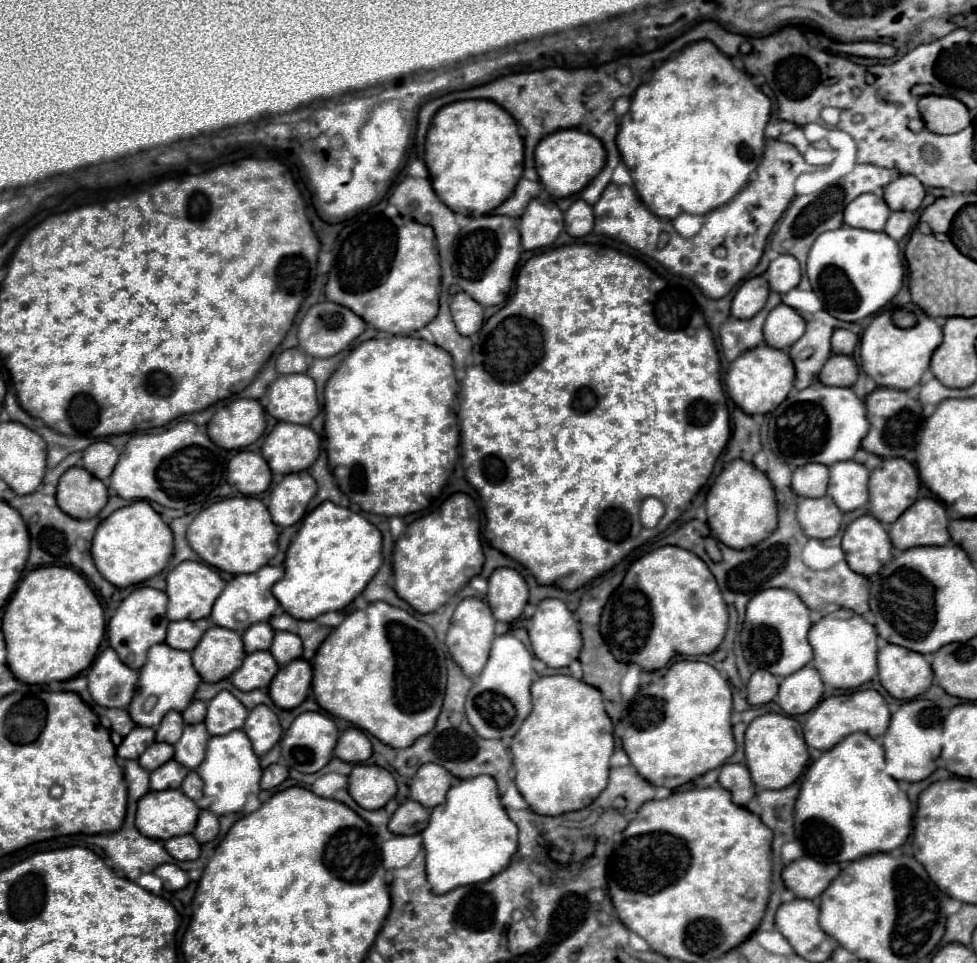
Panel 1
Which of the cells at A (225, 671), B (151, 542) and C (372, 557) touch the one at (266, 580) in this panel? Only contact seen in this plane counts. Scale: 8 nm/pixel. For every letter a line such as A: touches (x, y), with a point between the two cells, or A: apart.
A: touches (227, 628)
B: apart
C: touches (274, 584)

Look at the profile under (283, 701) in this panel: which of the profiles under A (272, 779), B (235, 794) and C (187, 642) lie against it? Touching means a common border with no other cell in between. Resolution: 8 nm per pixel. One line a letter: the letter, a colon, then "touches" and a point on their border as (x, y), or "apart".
A: apart
B: apart
C: apart

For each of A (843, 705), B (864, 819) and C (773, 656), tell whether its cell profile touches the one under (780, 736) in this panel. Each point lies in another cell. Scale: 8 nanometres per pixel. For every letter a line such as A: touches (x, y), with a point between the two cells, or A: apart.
A: touches (803, 735)
B: touches (804, 770)
C: apart

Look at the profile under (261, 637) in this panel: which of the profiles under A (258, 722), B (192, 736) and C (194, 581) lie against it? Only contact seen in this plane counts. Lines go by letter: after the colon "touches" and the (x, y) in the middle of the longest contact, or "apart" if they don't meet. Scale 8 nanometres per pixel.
A: apart
B: apart
C: apart

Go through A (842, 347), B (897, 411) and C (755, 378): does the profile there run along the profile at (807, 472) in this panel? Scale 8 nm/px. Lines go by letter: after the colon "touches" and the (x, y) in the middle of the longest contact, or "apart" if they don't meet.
A: apart
B: apart
C: apart

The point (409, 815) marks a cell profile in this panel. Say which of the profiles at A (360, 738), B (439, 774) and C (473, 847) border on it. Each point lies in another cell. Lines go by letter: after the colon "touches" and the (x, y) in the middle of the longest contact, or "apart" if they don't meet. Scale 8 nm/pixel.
A: apart
B: touches (419, 803)
C: touches (427, 823)

